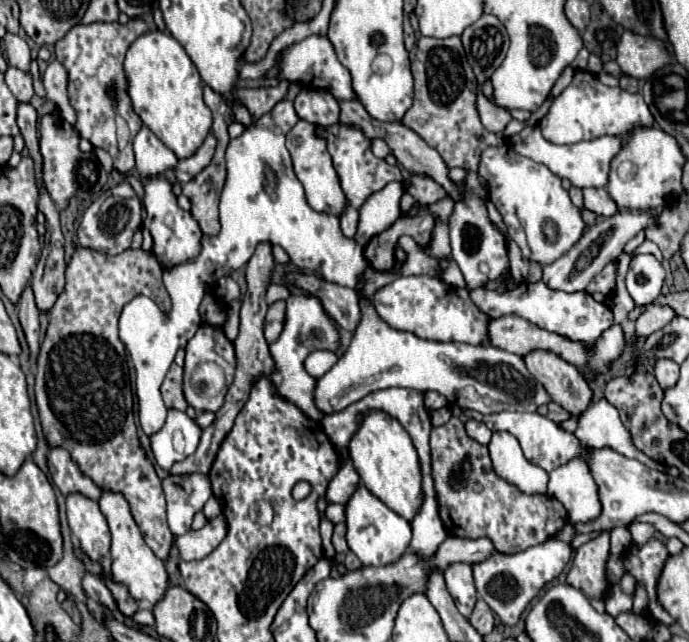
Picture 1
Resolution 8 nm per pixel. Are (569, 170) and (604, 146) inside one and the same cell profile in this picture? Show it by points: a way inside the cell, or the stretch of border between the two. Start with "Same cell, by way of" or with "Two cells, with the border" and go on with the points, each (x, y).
Same cell, by way of (584, 157)

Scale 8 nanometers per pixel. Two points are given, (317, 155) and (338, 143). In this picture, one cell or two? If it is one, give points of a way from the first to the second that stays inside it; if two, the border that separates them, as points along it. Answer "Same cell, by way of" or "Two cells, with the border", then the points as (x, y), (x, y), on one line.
Two cells, with the border (318, 127), (316, 132), (321, 137), (324, 137), (324, 140), (327, 140), (328, 152), (331, 154), (335, 171), (339, 176), (341, 188)

